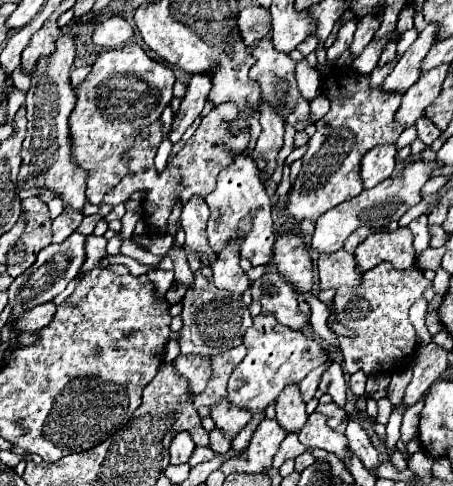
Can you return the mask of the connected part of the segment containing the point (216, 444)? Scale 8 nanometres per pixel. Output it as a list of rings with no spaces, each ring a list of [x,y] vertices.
[[[215,428],[209,436],[211,436],[211,444],[209,446],[211,446],[213,452],[217,452],[217,454],[227,454],[229,452],[229,440],[221,434],[221,430]]]

